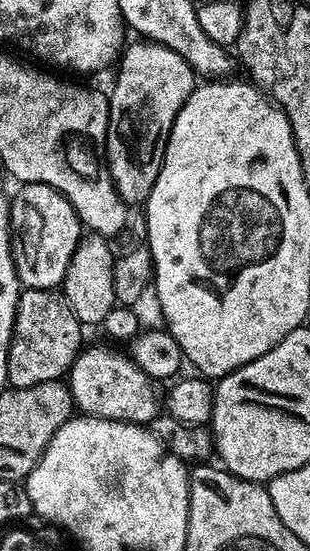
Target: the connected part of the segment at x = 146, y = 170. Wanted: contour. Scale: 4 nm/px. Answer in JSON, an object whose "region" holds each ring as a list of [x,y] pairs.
{"region":[[[136,39],[130,45],[119,58],[120,70],[108,97],[106,166],[111,184],[124,202],[144,203],[158,179],[174,119],[196,88],[198,77],[187,60],[168,46],[149,39]]]}

